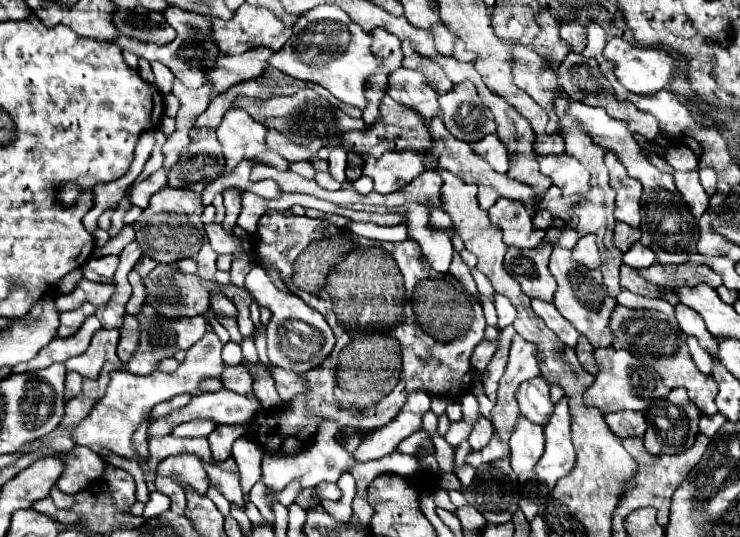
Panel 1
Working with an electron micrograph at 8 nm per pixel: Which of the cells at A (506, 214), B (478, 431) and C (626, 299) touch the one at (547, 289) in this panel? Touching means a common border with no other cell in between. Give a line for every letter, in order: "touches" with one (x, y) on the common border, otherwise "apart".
A: touches (524, 247)
B: apart
C: apart

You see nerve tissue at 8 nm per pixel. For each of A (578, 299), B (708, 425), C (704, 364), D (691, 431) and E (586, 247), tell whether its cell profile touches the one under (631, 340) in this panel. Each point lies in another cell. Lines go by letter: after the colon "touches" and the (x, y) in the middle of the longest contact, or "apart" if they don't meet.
A: touches (610, 326)
B: touches (710, 414)
C: touches (694, 360)
D: touches (689, 397)
E: apart

